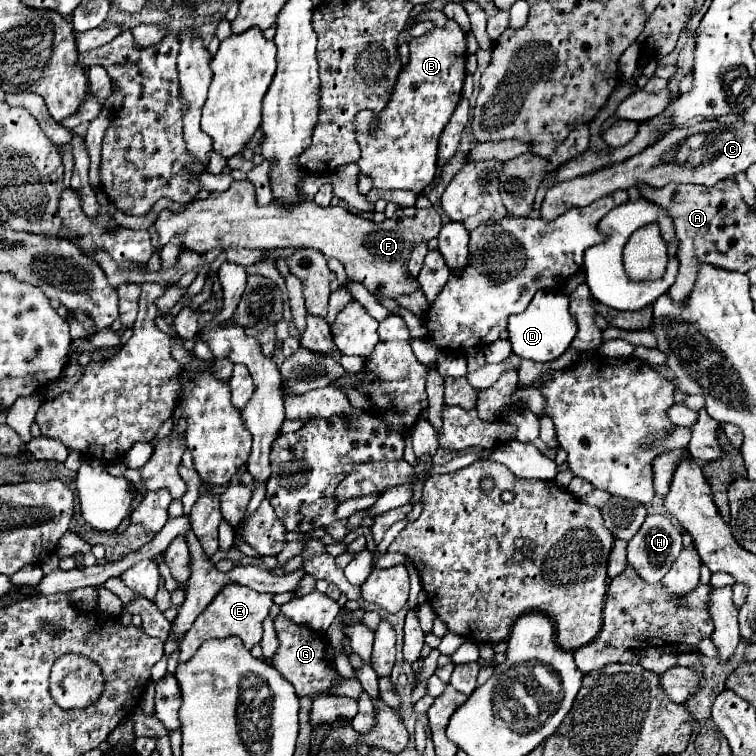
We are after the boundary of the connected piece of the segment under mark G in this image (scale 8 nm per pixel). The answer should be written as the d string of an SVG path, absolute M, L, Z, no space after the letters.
M282 613L274 619L274 627L276 627L280 645L278 645L276 655L270 659L272 667L278 669L294 685L298 697L314 699L318 695L330 695L330 689L338 683L338 673L330 667L330 663L326 659L326 647L328 647L326 637L322 633L312 631L310 627L290 621Z

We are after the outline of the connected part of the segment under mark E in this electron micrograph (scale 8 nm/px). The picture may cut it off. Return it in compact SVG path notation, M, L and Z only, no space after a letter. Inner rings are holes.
M236 583L224 587L224 591L220 591L220 595L216 595L216 599L206 607L206 611L200 613L200 617L196 619L196 623L192 625L188 635L182 639L178 663L186 663L200 649L202 641L212 639L212 637L224 639L224 637L236 635L242 639L246 649L252 649L262 639L262 621L266 619L270 607L272 607L272 595L268 595L268 593L256 593L256 591L252 591L244 585L236 585Z

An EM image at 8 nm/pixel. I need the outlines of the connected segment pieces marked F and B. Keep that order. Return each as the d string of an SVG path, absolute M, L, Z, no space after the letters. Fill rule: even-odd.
M234 181L232 187L228 191L222 193L210 193L208 199L196 199L190 205L186 205L182 211L172 211L172 209L162 209L156 215L154 221L154 233L158 235L158 243L160 247L168 245L172 241L172 237L180 235L180 245L182 249L188 251L196 251L200 255L220 247L220 249L230 249L230 247L250 247L250 249L284 249L284 247L310 247L310 249L318 249L324 257L336 257L344 267L346 267L346 275L352 281L362 283L372 295L382 295L382 297L390 297L394 299L396 295L408 295L414 293L418 289L418 281L408 273L408 257L414 249L414 245L418 245L420 241L428 241L434 239L438 235L438 227L440 227L440 213L436 211L436 207L430 209L418 209L414 217L406 217L402 211L396 213L392 219L386 219L382 223L374 223L368 219L362 219L360 215L350 213L348 209L336 205L336 207L318 207L314 201L304 201L292 207L284 207L276 201L258 207L256 205L256 193L254 193L254 185L248 181Z
M458 23L434 27L422 37L410 41L410 63L400 71L396 89L386 109L376 117L372 111L360 111L354 119L362 157L358 167L378 189L406 189L422 193L434 179L440 135L454 113L464 85L466 35ZM372 119L376 127L372 129Z

